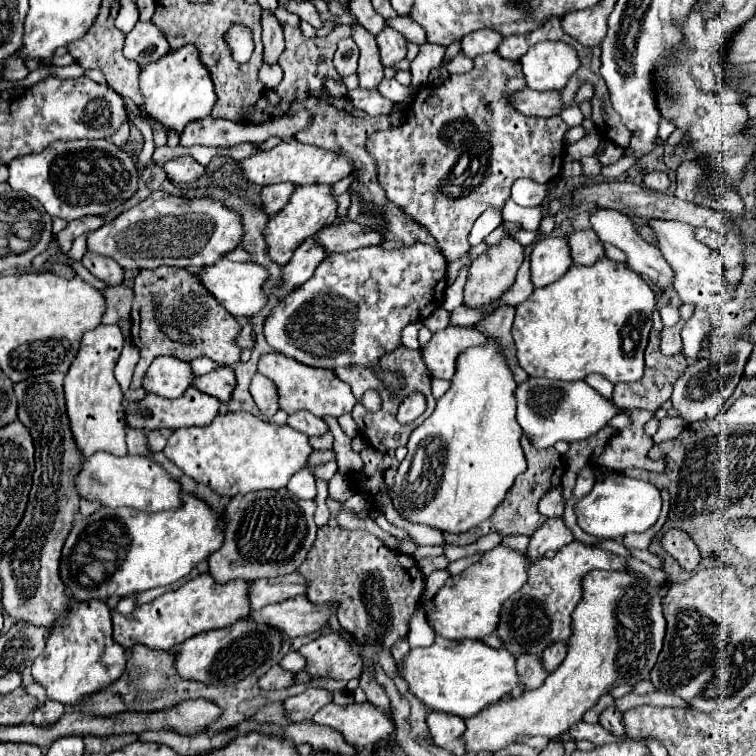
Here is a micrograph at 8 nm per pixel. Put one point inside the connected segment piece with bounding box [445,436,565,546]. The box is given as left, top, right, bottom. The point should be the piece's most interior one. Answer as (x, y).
(518, 514)

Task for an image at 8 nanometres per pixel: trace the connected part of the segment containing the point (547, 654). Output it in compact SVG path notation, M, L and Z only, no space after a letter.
M559 640L559 642L555 642L555 644L551 644L551 646L545 648L545 652L541 654L545 670L551 672L555 666L559 666L563 662L563 658L567 654L567 646L569 646L567 640Z

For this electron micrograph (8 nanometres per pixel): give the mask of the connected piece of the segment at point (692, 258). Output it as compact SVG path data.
M647 220L647 226L653 230L659 250L663 258L669 262L669 266L675 272L675 290L679 292L679 298L683 304L693 304L695 312L685 324L681 336L683 336L683 354L693 362L697 360L697 354L701 350L701 340L711 332L709 316L721 306L721 302L727 302L733 298L733 292L729 290L723 276L717 272L717 264L711 256L711 250L697 242L695 228L683 222L671 222L671 220Z

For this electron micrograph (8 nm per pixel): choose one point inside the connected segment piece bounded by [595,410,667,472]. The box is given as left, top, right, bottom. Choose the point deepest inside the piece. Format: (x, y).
(629, 448)

